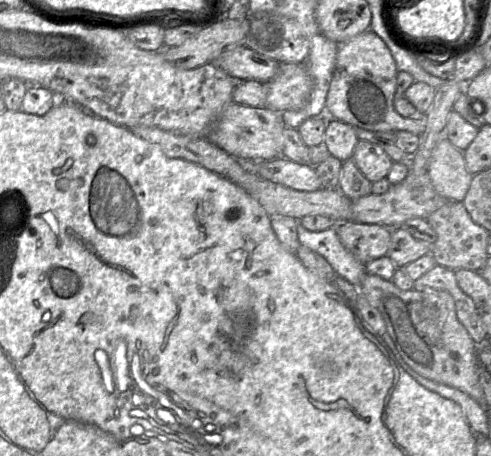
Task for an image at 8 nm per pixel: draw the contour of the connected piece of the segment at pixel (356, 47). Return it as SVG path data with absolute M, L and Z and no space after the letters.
M370 29L340 44L326 98L326 117L370 131L405 130L420 136L425 119L403 117L395 109L397 74L396 62L386 43Z

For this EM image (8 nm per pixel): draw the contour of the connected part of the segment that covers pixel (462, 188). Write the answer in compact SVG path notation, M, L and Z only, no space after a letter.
M442 138L432 151L428 176L439 196L449 201L462 202L473 175L466 168L463 152Z

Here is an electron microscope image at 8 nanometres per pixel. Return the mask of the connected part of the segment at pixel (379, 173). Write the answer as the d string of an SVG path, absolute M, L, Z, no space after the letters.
M367 140L358 141L352 159L372 183L386 178L394 163L383 148Z

